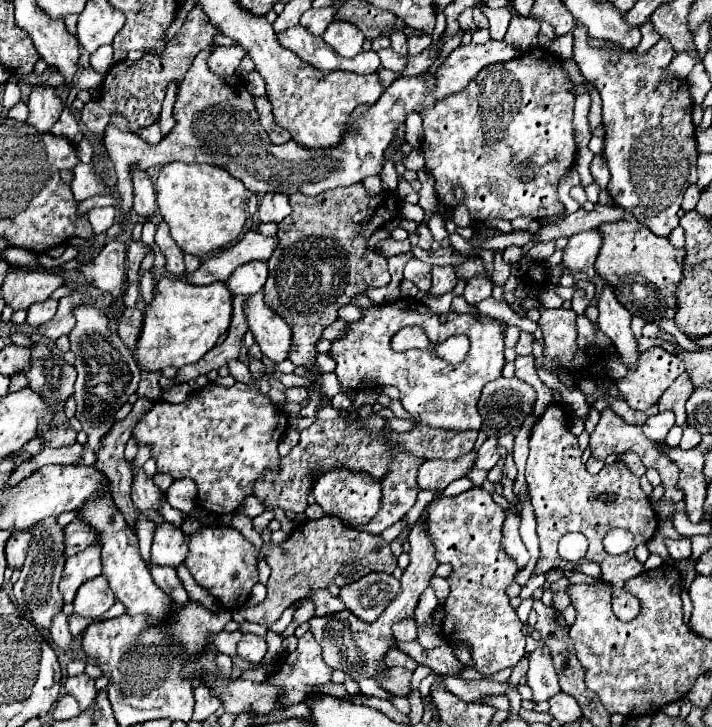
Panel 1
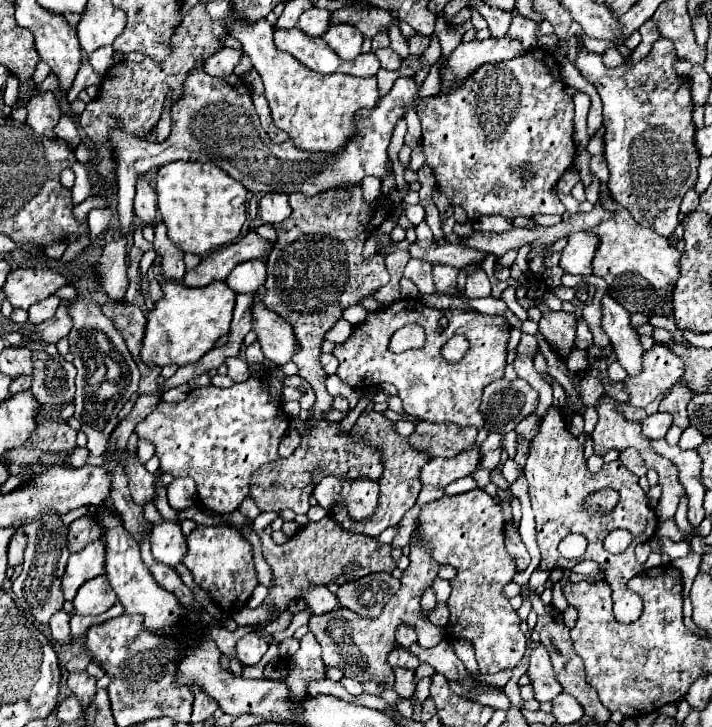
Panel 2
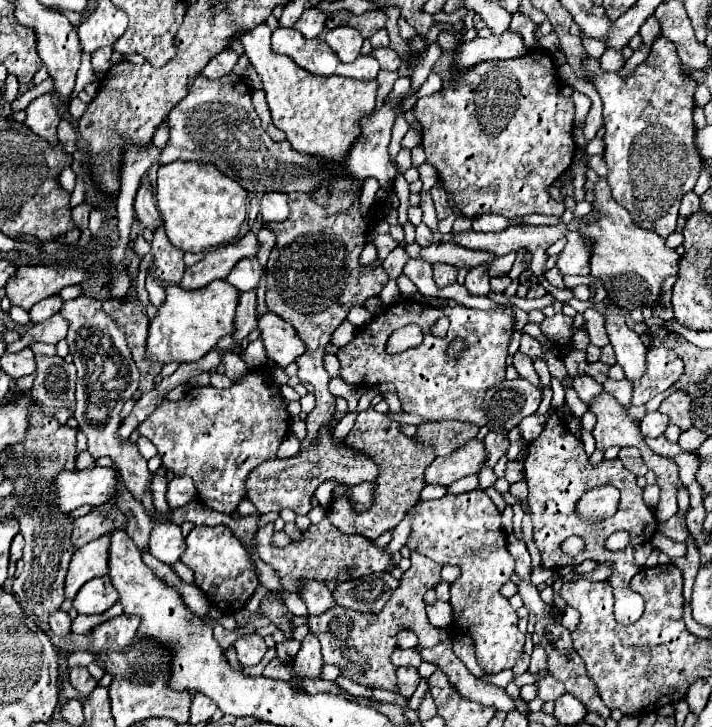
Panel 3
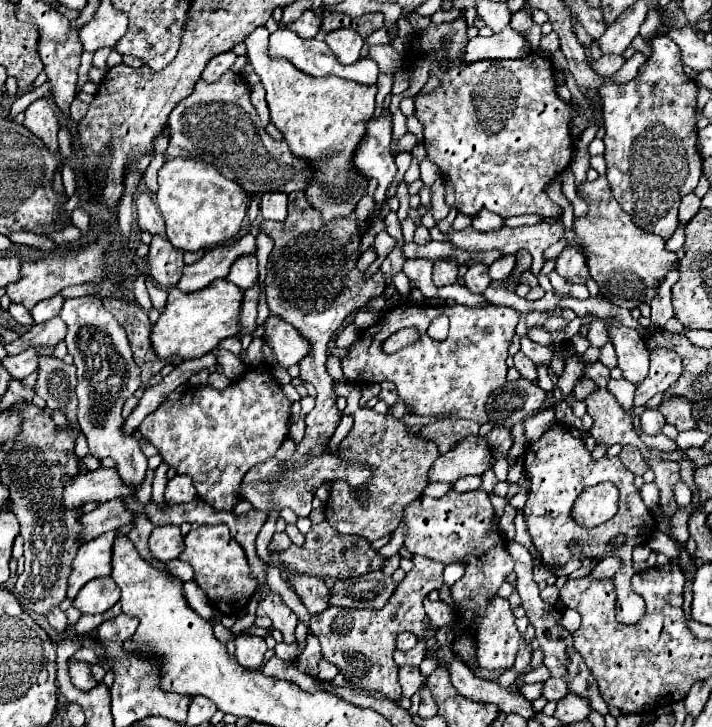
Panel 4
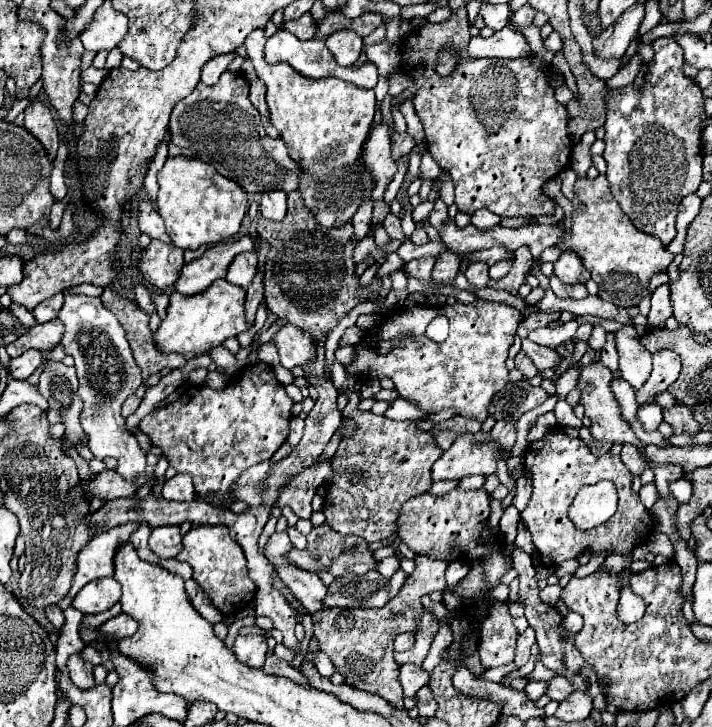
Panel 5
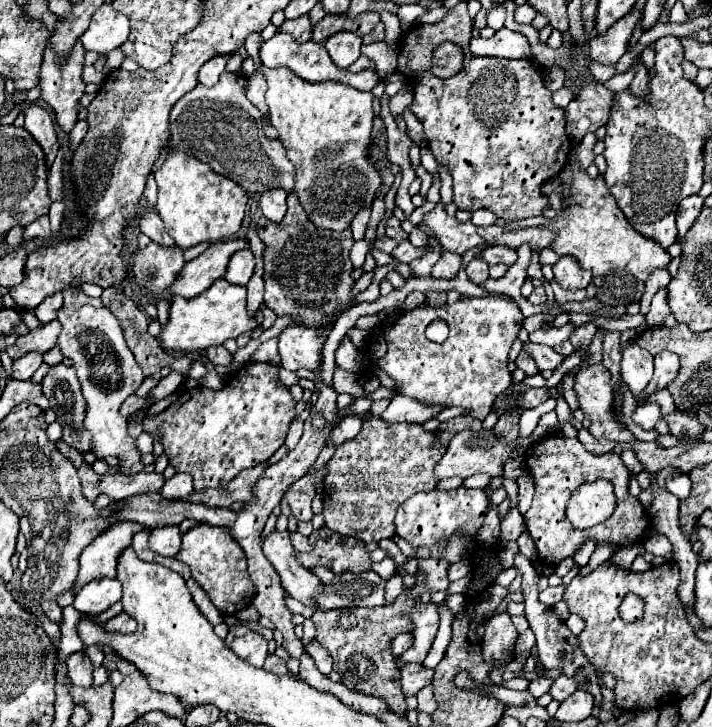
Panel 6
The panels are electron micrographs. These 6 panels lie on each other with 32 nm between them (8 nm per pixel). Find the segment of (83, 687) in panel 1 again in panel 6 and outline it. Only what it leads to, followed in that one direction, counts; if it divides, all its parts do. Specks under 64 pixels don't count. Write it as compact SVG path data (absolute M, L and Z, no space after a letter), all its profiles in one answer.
M74 652L66 658L68 664L68 678L76 686L90 686L92 684L92 662L84 652Z

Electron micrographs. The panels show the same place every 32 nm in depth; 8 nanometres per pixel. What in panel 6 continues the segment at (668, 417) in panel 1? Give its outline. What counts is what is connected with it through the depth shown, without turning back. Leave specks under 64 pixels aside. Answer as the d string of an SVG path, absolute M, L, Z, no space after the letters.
M644 402L644 404L638 404L634 414L632 414L632 420L642 426L644 430L652 430L656 420L660 420L662 414L660 414L660 406L656 402Z

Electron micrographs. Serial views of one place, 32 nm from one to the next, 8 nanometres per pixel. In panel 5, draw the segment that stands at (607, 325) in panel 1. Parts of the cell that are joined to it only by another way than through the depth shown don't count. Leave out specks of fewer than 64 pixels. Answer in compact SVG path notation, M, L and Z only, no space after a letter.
M626 326L616 332L620 352L620 374L634 390L640 390L652 372L652 354L638 342L636 328Z

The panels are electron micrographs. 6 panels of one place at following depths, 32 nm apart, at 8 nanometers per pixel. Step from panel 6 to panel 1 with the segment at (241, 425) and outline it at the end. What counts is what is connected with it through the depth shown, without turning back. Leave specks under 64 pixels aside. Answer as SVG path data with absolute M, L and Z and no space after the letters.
M236 382L230 388L206 384L194 390L182 404L156 402L152 410L136 424L134 436L138 444L148 444L158 462L158 472L168 472L172 478L192 478L198 486L198 502L206 512L230 514L240 508L242 500L252 494L252 484L264 468L276 468L280 462L278 442L288 426L288 418L280 418L276 404L264 396L254 384Z

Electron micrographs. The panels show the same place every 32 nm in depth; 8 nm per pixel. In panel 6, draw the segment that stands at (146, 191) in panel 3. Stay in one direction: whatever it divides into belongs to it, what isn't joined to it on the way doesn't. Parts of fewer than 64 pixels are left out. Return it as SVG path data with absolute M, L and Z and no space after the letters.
M146 208L142 218L140 218L140 230L156 244L160 246L176 246L174 240L168 236L168 232L164 230L164 224L160 220L160 216L152 210L152 208Z

